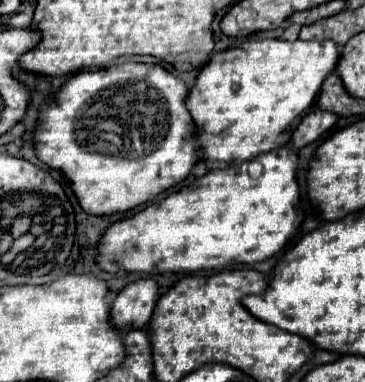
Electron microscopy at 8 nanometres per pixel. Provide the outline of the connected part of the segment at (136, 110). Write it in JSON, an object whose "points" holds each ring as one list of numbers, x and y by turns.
{"points":[[127,61,127,63,117,63,111,67,103,67,97,71,83,71,73,75,55,95,55,99,51,103,47,103,41,113,39,113,39,125,35,131,35,151,37,157,49,165,51,169,59,169,65,173,65,177,71,181,71,189,75,191,79,205,83,207,85,213,89,215,113,215,113,213,123,213,129,211,137,205,143,205,147,201,151,201,153,197,157,197,161,191,181,183,191,169,197,165,199,161,199,145,197,145,197,135,195,135,195,125,193,125,193,117,187,113,187,95,189,95,189,87,177,79,173,73,165,71,161,65,151,65,151,63,137,63,137,61]]}

